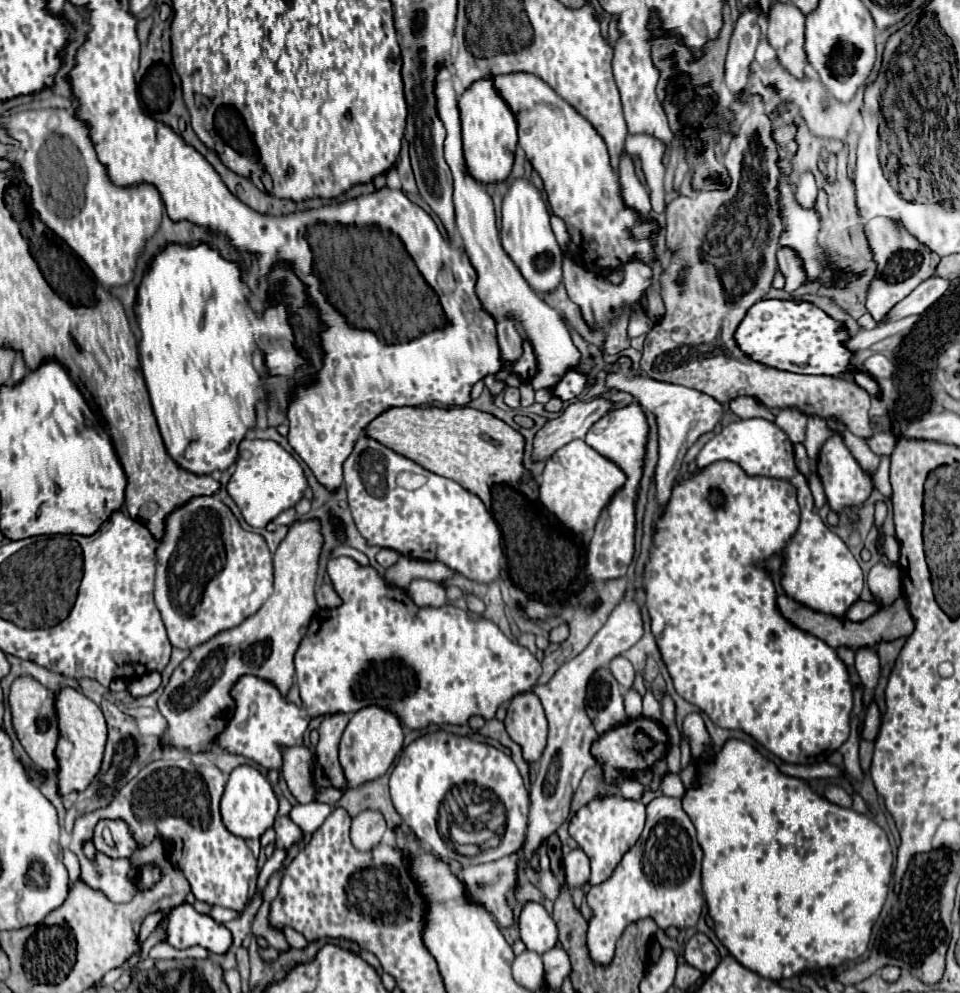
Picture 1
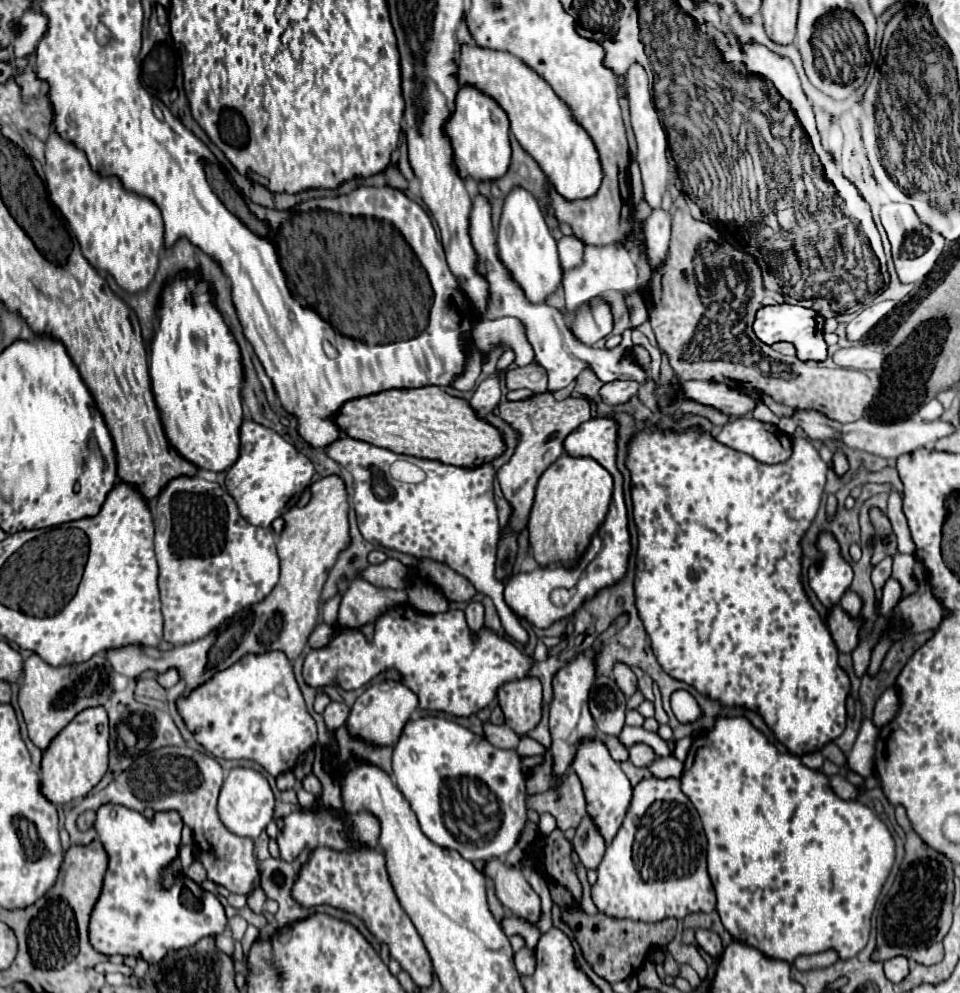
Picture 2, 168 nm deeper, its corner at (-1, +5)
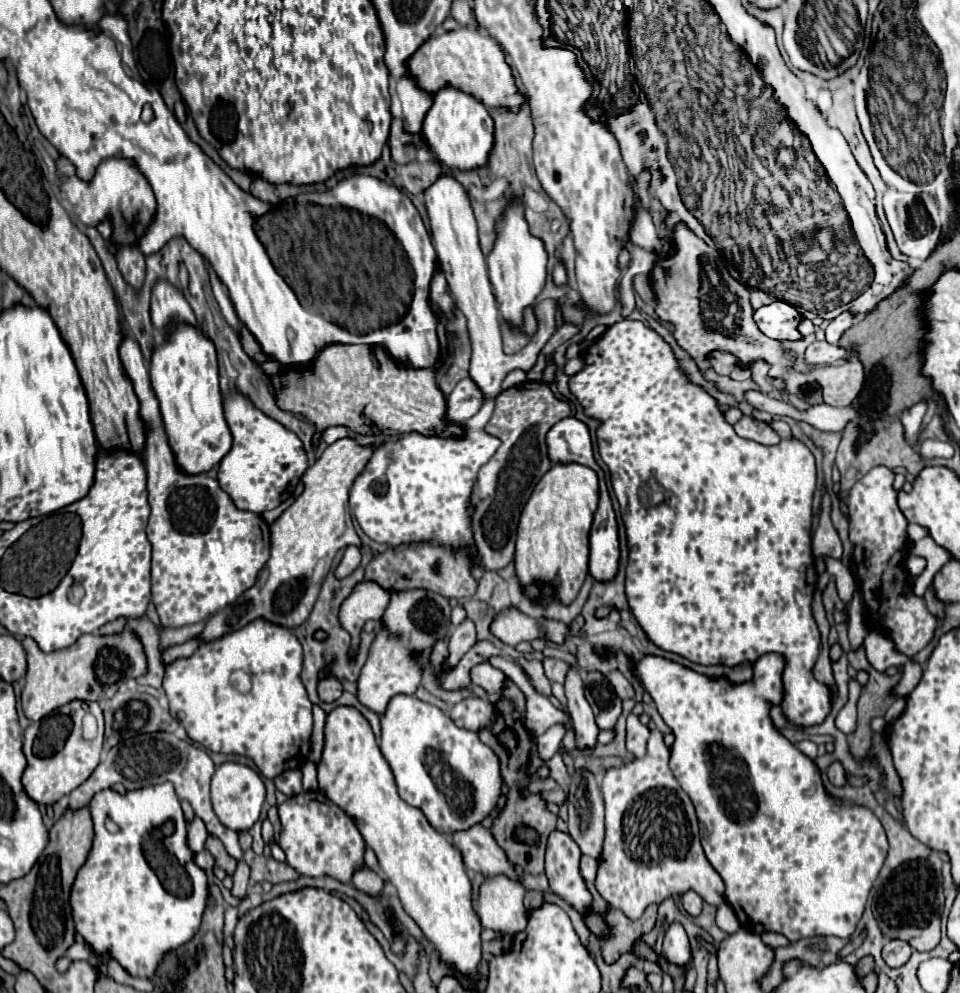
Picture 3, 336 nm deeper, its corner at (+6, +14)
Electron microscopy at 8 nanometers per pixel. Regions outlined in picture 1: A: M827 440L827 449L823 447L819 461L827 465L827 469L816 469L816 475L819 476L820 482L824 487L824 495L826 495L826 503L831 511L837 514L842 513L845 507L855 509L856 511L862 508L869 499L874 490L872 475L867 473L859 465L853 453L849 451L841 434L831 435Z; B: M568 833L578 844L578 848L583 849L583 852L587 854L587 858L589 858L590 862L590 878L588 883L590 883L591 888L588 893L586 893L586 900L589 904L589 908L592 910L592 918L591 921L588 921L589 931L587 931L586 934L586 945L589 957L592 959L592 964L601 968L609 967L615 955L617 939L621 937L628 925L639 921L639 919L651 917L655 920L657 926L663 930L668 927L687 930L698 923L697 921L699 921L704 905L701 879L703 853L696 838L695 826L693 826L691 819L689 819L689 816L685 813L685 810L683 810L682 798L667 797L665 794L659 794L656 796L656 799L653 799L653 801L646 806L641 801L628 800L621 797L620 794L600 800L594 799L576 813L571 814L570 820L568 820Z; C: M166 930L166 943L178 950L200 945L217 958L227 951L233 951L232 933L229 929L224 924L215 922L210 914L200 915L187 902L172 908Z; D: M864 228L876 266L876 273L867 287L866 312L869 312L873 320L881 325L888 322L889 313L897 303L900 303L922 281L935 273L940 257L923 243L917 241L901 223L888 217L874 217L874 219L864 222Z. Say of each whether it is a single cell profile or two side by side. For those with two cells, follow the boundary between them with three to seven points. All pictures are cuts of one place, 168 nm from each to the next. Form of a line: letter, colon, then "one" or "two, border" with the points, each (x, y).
A: one
B: two, border (646, 806), (644, 827), (636, 842), (620, 858), (612, 872), (603, 882), (591, 886)
C: one
D: one

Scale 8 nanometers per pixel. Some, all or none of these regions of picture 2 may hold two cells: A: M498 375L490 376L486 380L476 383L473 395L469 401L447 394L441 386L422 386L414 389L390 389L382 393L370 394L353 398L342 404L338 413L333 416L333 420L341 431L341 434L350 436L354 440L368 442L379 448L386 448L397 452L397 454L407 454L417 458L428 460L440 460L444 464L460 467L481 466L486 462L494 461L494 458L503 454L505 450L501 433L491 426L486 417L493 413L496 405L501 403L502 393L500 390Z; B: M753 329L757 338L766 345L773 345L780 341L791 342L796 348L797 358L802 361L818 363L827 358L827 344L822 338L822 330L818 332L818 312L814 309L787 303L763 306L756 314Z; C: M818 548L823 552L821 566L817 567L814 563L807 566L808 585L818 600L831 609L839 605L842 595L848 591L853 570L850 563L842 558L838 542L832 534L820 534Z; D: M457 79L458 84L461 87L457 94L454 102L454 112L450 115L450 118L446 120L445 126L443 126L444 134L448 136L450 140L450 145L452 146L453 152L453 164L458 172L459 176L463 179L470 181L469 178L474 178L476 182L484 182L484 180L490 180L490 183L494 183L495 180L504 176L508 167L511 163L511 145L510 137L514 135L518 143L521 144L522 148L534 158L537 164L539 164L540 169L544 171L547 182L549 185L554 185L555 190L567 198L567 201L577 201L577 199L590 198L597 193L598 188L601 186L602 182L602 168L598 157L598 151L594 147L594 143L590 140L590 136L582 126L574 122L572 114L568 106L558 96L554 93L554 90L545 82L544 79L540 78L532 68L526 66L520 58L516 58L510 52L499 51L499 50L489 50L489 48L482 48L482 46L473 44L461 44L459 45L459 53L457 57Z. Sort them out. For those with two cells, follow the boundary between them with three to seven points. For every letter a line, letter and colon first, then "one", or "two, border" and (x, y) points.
A: two, border (468, 401), (467, 403), (471, 409), (485, 421)
B: one
C: one
D: two, border (461, 87), (464, 84), (473, 85), (489, 95), (507, 116), (509, 132), (511, 134)

